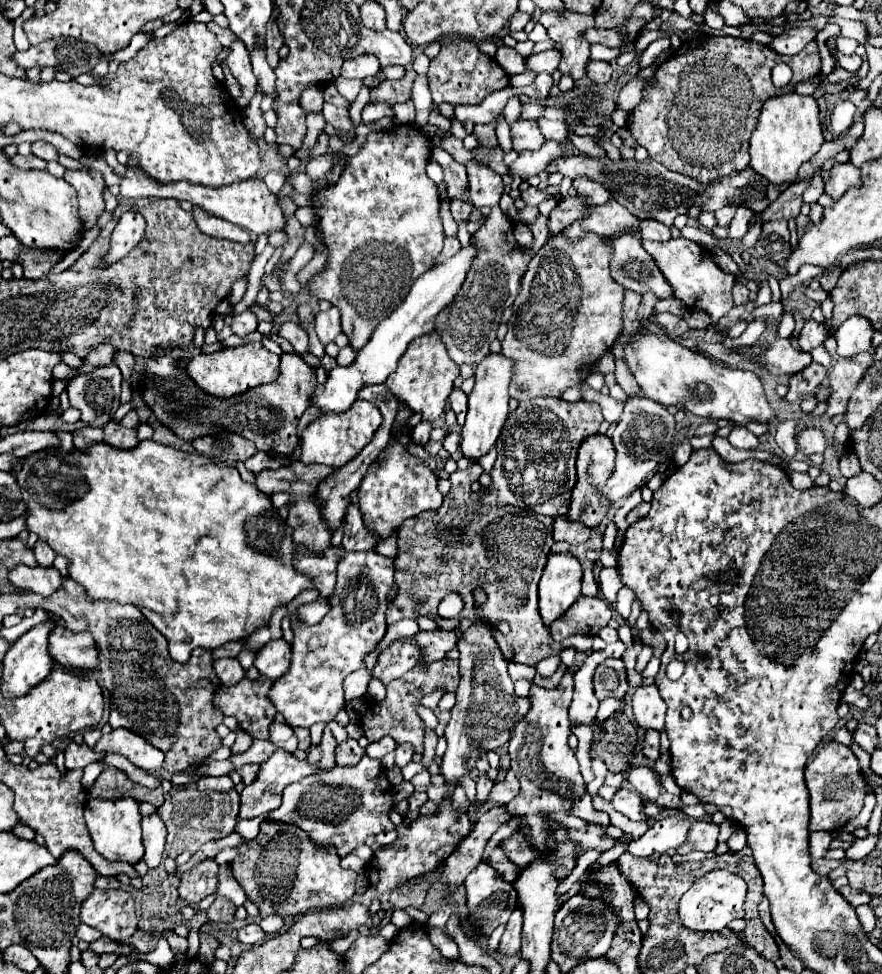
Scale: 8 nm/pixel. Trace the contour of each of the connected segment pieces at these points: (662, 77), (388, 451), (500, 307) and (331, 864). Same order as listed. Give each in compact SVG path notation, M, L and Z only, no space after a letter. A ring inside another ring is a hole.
M697 35L683 43L665 63L659 65L651 87L647 87L645 91L643 101L629 113L627 129L635 137L637 145L647 149L649 159L659 161L667 169L675 169L677 173L685 173L701 181L701 185L709 185L709 181L717 181L717 177L737 173L749 165L749 137L757 125L761 105L769 97L793 91L799 81L811 79L819 75L819 71L821 57L815 41L811 41L801 53L785 57L749 39ZM775 63L787 63L793 71L791 81L781 89L771 83L771 67Z
M399 401L399 411L391 427L391 433L399 435L399 439L397 443L387 443L387 447L377 455L369 471L363 475L363 481L357 489L363 523L367 525L369 531L375 531L381 539L389 537L405 519L415 517L429 509L437 509L443 501L443 495L437 491L437 479L433 471L421 459L413 457L407 451L407 445L411 443L411 435L409 435L411 427L407 425L407 419L411 415L413 411L405 409L405 405L401 405Z
M499 207L491 209L483 227L473 235L473 241L477 243L479 253L471 263L461 291L439 313L435 325L435 331L441 335L441 341L447 345L447 351L457 365L477 365L489 355L489 345L497 337L501 315L515 301L521 289L521 277L531 259L515 241L513 225Z
M263 821L259 835L237 847L239 857L233 859L231 871L247 897L261 909L261 917L279 913L283 919L315 911L331 909L347 903L355 895L355 871L339 865L341 857L333 847L319 847L311 837L289 823Z

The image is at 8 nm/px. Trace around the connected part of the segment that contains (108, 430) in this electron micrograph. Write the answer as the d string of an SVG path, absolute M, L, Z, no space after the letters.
M109 421L105 427L105 437L103 441L107 445L113 445L117 449L135 449L139 445L139 439L137 439L137 431L135 429L125 429L121 427L119 423L115 421Z

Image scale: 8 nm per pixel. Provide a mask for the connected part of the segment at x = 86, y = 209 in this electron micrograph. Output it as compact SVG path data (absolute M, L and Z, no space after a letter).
M77 169L77 171L65 171L63 179L75 187L77 199L79 199L79 217L85 225L85 229L95 227L99 215L105 211L105 179L95 169Z

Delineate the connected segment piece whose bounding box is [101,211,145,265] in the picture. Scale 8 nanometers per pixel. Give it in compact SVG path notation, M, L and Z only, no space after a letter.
M131 211L125 213L113 229L111 245L109 245L109 251L103 257L101 265L111 265L111 263L117 263L119 259L123 259L141 241L143 231L145 231L143 217L139 213L131 213Z

